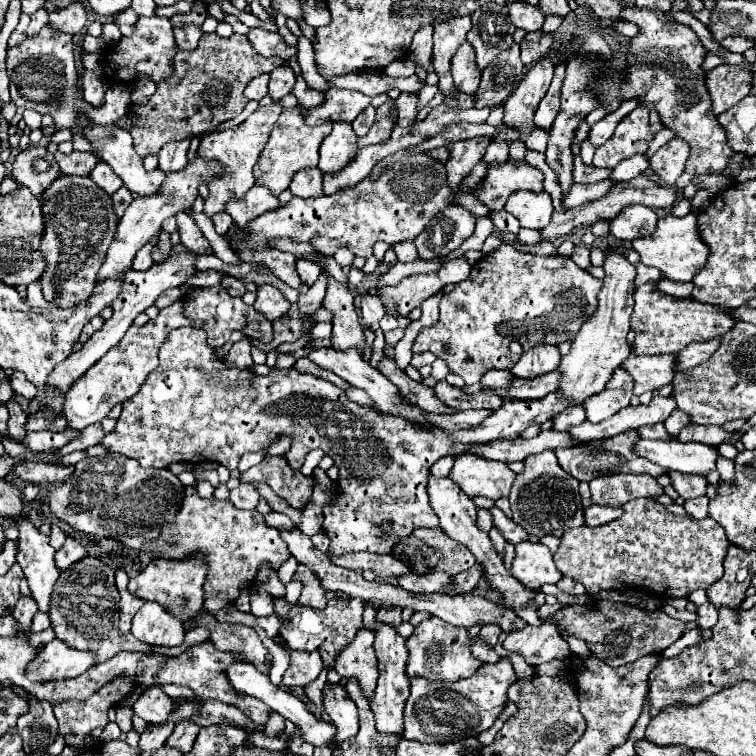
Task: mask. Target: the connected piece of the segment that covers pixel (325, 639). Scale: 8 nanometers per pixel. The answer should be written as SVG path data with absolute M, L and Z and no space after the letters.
M286 599L274 601L274 611L278 615L288 615L290 623L284 625L280 635L286 639L290 649L296 651L318 651L324 659L324 667L332 669L336 655L352 641L352 637L362 629L362 611L364 603L360 599L330 599L324 611L316 611L310 607L298 607L286 603Z

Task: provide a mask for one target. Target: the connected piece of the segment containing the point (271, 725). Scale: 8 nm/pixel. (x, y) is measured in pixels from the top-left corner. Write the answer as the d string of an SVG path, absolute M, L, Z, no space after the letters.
M271 713L264 727L264 734L268 737L277 738L285 729L285 719L277 713Z

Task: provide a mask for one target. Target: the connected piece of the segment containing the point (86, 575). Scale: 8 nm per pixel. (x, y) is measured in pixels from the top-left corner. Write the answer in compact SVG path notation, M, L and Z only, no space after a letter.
M84 557L78 563L70 565L60 573L60 579L54 585L50 601L50 627L56 633L56 639L72 649L84 649L94 653L96 663L102 663L114 657L120 651L140 651L150 655L152 647L136 641L132 633L120 635L118 625L118 589L114 585L114 571L104 565L98 557Z

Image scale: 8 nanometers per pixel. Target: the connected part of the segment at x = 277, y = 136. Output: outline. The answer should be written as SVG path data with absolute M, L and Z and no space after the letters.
M292 107L292 109L284 109L280 113L280 117L278 117L278 121L270 133L268 143L266 143L264 151L260 153L256 165L254 165L256 185L268 187L274 197L278 197L282 191L288 189L294 173L298 173L300 169L318 165L320 143L328 137L328 133L332 129L332 123L324 123L318 127L304 125L304 115L300 111L302 111L302 107Z

